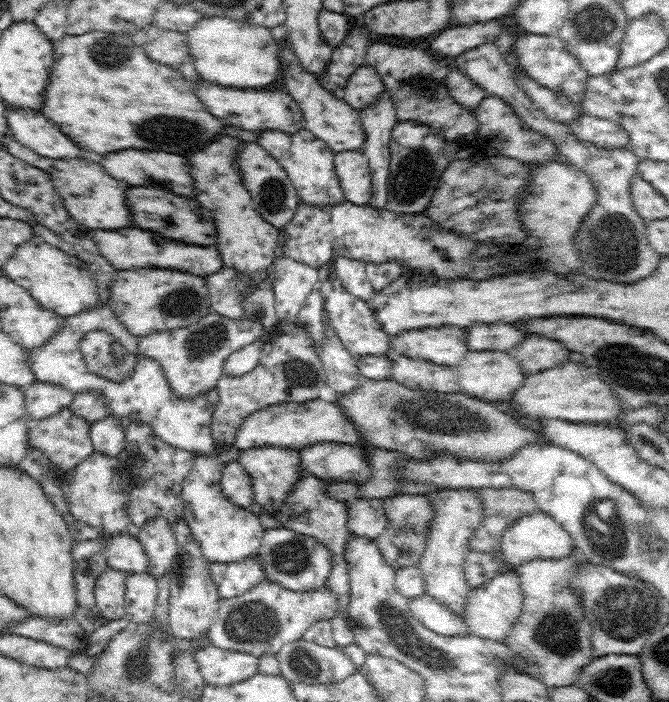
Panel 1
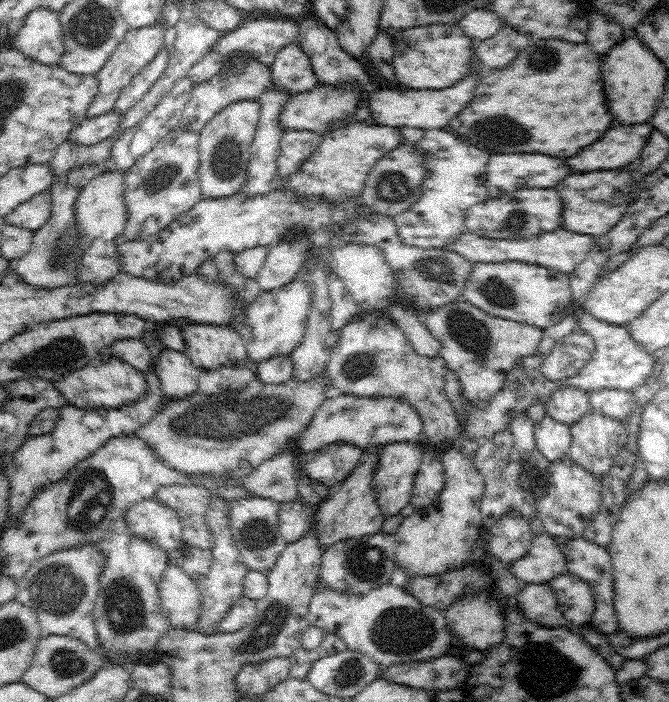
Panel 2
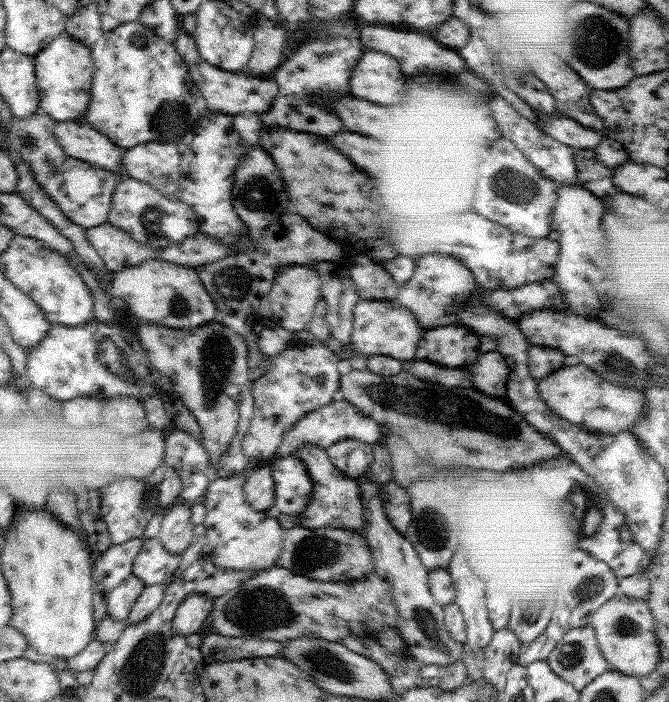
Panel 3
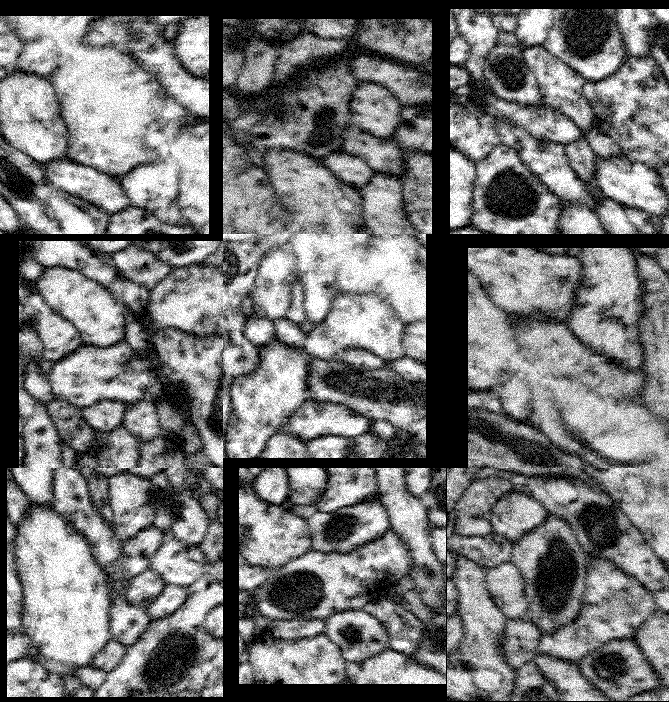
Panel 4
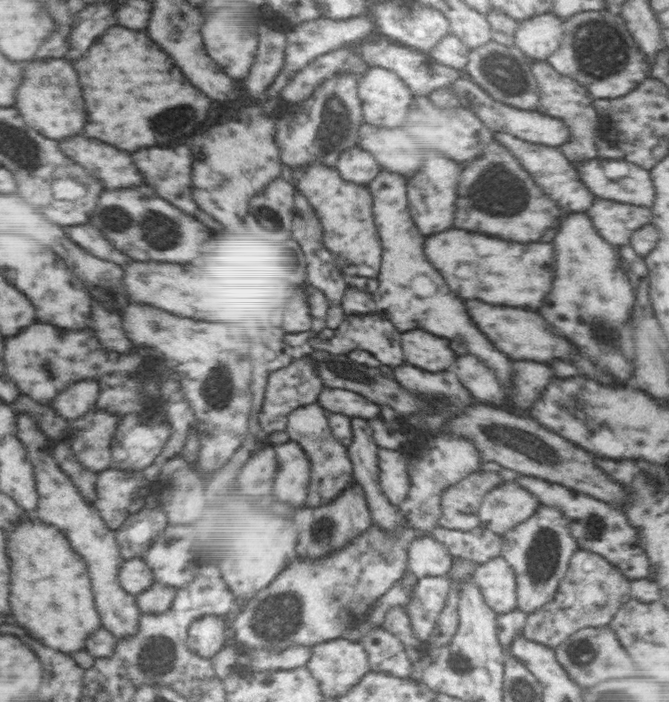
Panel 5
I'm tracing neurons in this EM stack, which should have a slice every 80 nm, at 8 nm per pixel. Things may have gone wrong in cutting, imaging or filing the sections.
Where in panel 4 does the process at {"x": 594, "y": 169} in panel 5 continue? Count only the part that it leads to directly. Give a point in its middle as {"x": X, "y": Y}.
{"x": 639, "y": 185}

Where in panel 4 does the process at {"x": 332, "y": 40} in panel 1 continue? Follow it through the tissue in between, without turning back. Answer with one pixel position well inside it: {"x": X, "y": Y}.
{"x": 334, "y": 24}

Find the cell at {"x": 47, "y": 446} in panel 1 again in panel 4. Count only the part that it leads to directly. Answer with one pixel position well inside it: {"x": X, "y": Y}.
{"x": 118, "y": 454}

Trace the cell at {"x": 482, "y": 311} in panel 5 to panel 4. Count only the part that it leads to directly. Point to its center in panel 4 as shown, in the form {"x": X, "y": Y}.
{"x": 552, "y": 347}

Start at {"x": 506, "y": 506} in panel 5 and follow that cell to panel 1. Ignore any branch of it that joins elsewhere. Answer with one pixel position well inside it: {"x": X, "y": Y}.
{"x": 532, "y": 537}

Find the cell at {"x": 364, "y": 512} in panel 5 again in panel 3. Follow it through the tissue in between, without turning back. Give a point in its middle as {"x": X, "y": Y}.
{"x": 319, "y": 554}

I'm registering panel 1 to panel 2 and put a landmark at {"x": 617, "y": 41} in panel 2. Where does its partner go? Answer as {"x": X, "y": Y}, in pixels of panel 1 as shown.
{"x": 36, "y": 33}

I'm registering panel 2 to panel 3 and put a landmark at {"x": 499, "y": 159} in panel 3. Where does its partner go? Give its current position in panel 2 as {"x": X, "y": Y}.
{"x": 175, "y": 147}

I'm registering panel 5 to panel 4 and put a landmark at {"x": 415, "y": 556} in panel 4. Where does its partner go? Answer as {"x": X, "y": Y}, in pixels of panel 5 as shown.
{"x": 396, "y": 571}

